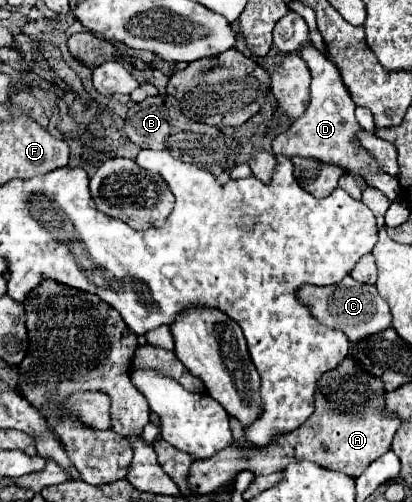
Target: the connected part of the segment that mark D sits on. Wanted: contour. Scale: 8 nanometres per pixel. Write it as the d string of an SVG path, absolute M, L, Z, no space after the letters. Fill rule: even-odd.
M307 41L307 45L303 45L303 49L299 49L297 53L299 57L303 57L311 73L311 101L303 117L299 117L285 133L273 139L273 153L285 157L299 155L319 159L327 165L337 165L347 173L355 173L359 177L363 169L383 173L379 161L375 161L375 157L371 157L371 153L367 153L367 149L359 145L357 133L361 131L361 125L355 119L355 103L351 101L351 95L345 89L337 67L319 49L315 49L311 41Z

